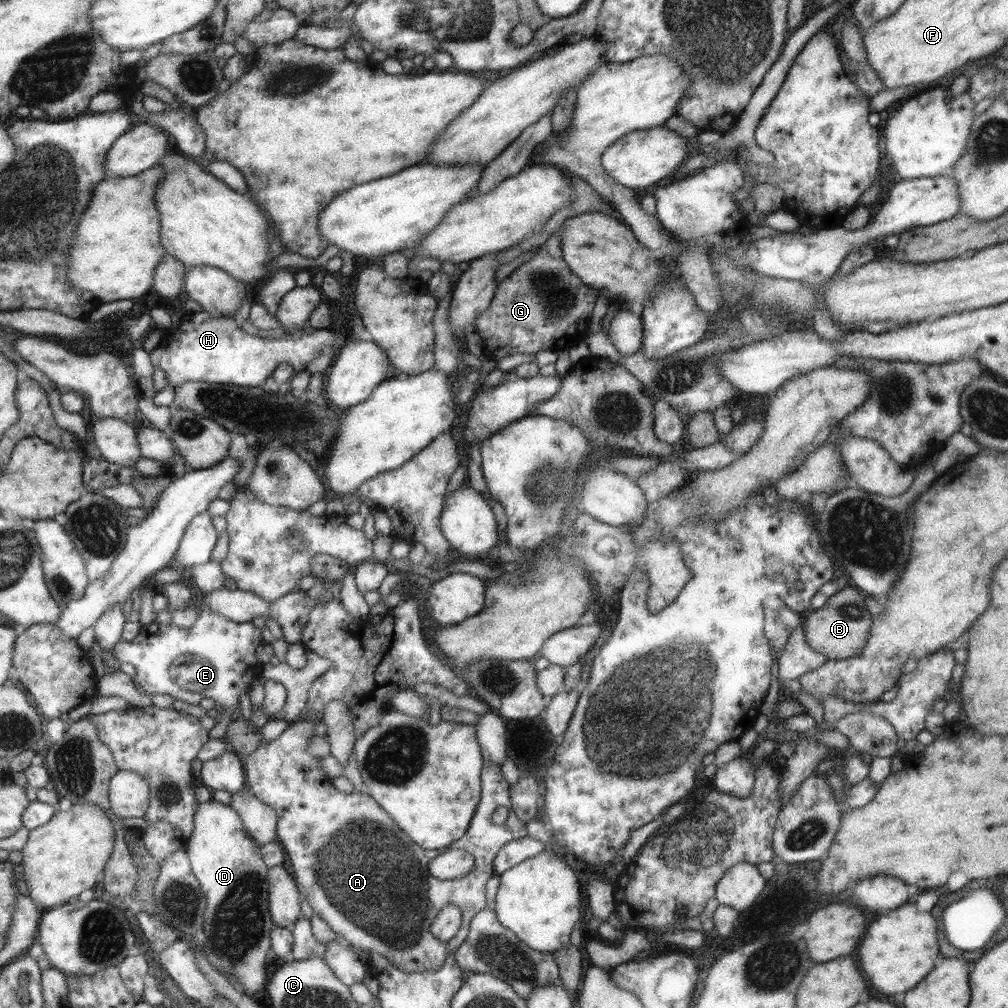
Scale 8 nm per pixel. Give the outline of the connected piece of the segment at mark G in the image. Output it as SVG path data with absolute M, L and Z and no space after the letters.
M560 226L536 248L531 258L496 284L489 306L474 320L474 330L482 339L487 358L498 361L515 353L568 350L586 337L599 292L571 273L562 259L559 233Z

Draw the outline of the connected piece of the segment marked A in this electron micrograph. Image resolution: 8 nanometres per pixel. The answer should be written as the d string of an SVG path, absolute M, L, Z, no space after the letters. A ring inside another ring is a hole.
M299 717L288 723L274 740L261 739L251 754L240 755L246 778L245 788L276 812L276 840L286 854L285 864L295 879L297 890L301 897L305 897L312 912L326 922L336 935L341 936L348 944L360 948L362 952L377 952L401 972L421 974L437 971L445 958L453 954L465 940L469 923L475 914L485 908L485 882L495 873L492 860L496 852L509 840L526 835L524 822L514 815L510 805L509 785L501 775L500 765L484 761L480 772L480 799L476 811L463 836L447 847L460 848L471 854L474 858L473 866L464 875L438 882L429 874L428 864L429 860L443 850L427 850L411 842L411 838L407 838L407 834L395 824L391 816L366 792L347 795L335 790L332 779L321 769L321 758L311 756L307 749L307 742L316 732L321 731L318 725L320 723L313 718ZM499 805L505 805L510 810L501 826L489 822L489 815ZM417 878L425 878L425 890L417 886ZM449 904L458 907L462 919L459 932L455 933L450 944L446 944L433 937L428 928L433 918L439 914L439 910Z

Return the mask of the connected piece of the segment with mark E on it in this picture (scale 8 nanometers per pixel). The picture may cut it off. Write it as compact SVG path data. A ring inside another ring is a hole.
M202 608L198 611L197 619L191 629L181 629L170 625L140 624L139 632L130 640L119 639L112 648L113 656L119 663L127 662L134 667L135 675L130 679L141 693L155 696L155 694L169 694L173 699L182 700L197 705L202 698L212 698L221 712L216 724L208 731L208 738L221 739L226 733L226 726L230 719L228 712L238 707L242 693L249 692L251 681L260 675L261 664L256 657L256 648L263 641L260 629L255 628L252 622L236 624L235 622L215 614L212 610Z

